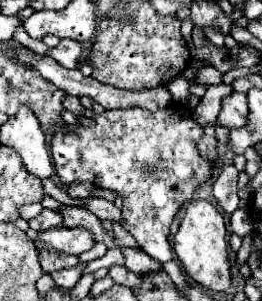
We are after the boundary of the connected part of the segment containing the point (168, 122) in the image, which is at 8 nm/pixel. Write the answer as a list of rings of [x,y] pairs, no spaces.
[[[173,103],[173,105],[169,105],[167,109],[159,109],[159,111],[155,111],[155,113],[151,113],[151,111],[147,111],[147,109],[139,109],[139,107],[131,107],[131,109],[111,109],[111,111],[105,111],[105,113],[101,113],[101,115],[95,115],[93,119],[95,119],[95,125],[93,125],[91,129],[79,125],[79,127],[71,127],[69,133],[55,131],[55,135],[53,135],[53,139],[51,139],[51,159],[53,159],[53,165],[55,165],[55,173],[59,175],[59,181],[65,183],[65,185],[71,185],[71,183],[91,183],[91,185],[101,187],[101,189],[113,189],[113,191],[117,191],[117,193],[123,197],[123,221],[121,221],[121,227],[133,235],[133,239],[139,243],[139,247],[141,247],[147,255],[155,257],[155,259],[161,261],[161,263],[171,261],[171,259],[173,259],[173,251],[171,251],[171,245],[169,245],[169,239],[167,239],[167,237],[169,237],[169,225],[171,225],[175,213],[179,211],[179,207],[181,207],[185,201],[189,201],[189,199],[193,197],[193,191],[195,191],[197,187],[201,187],[207,179],[213,177],[213,171],[215,171],[215,167],[219,165],[219,157],[217,157],[217,161],[207,161],[207,159],[203,159],[203,157],[199,155],[197,143],[199,143],[199,139],[203,137],[203,129],[195,123],[195,119],[191,117],[191,111],[189,111],[185,105],[181,105],[181,103]]]

